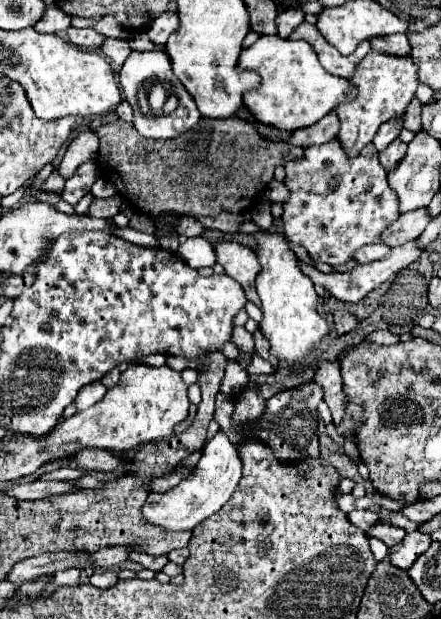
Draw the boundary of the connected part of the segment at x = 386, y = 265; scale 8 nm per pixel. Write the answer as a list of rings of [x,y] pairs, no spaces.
[[[410,241],[410,243],[404,243],[402,247],[394,247],[392,253],[386,255],[384,259],[372,261],[372,263],[368,263],[368,265],[358,265],[356,269],[352,269],[352,271],[348,271],[348,273],[330,273],[330,275],[326,275],[326,273],[320,273],[318,269],[314,269],[314,267],[310,267],[310,265],[306,265],[306,263],[302,263],[302,269],[306,269],[306,275],[308,275],[316,285],[322,285],[322,287],[324,287],[326,291],[330,291],[336,299],[350,301],[350,303],[358,303],[358,301],[364,299],[370,291],[378,289],[384,281],[388,281],[390,277],[394,277],[400,269],[408,267],[408,265],[410,265],[412,261],[416,261],[418,257],[420,257],[420,251],[418,251],[418,247]]]

